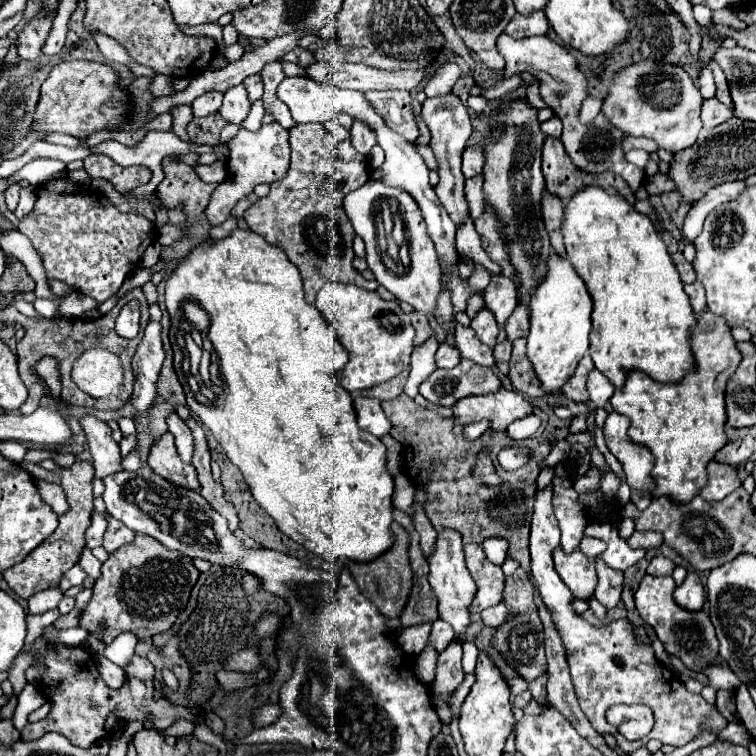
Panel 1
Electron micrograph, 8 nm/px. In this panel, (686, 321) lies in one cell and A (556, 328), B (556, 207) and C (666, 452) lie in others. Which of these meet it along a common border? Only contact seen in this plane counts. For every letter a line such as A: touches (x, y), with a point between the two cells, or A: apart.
A: touches (589, 295)
B: touches (560, 228)
C: touches (667, 381)

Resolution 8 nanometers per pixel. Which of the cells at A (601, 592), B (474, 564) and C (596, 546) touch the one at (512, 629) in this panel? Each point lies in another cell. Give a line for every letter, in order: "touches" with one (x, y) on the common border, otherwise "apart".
A: apart
B: touches (503, 588)
C: apart

